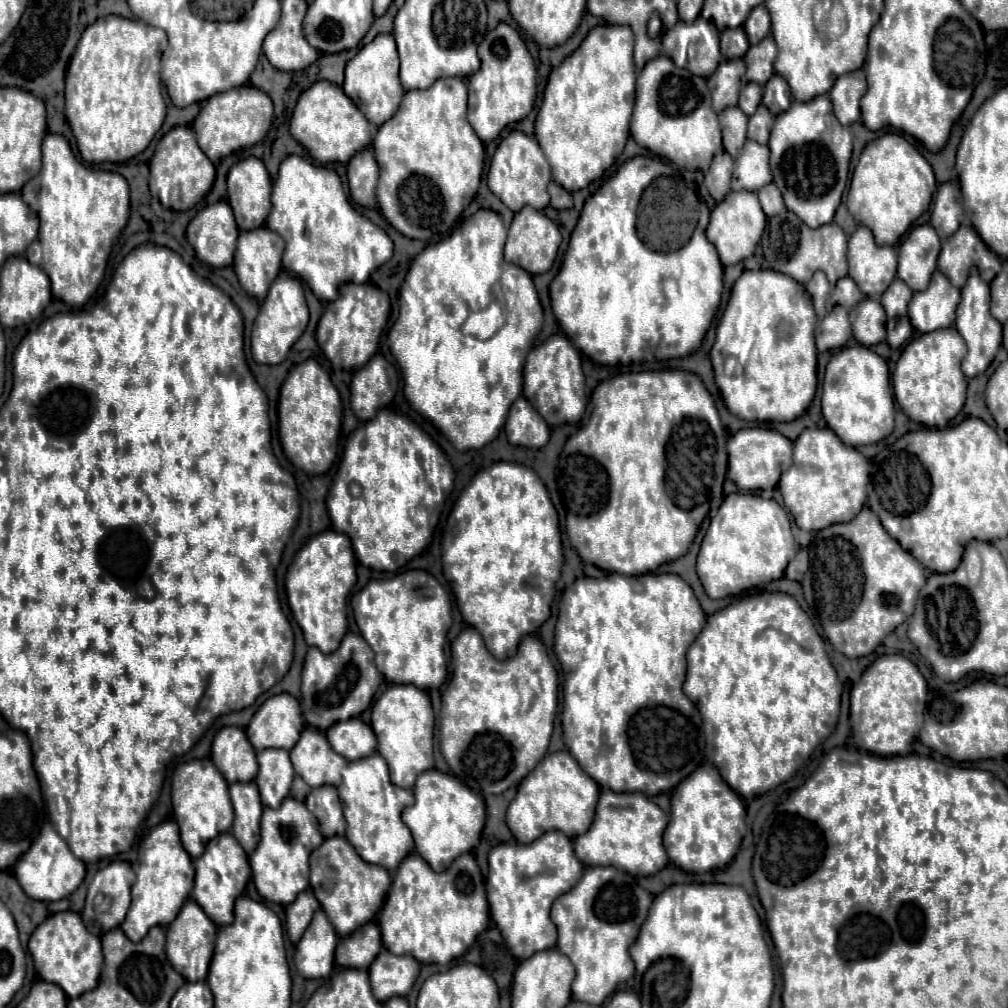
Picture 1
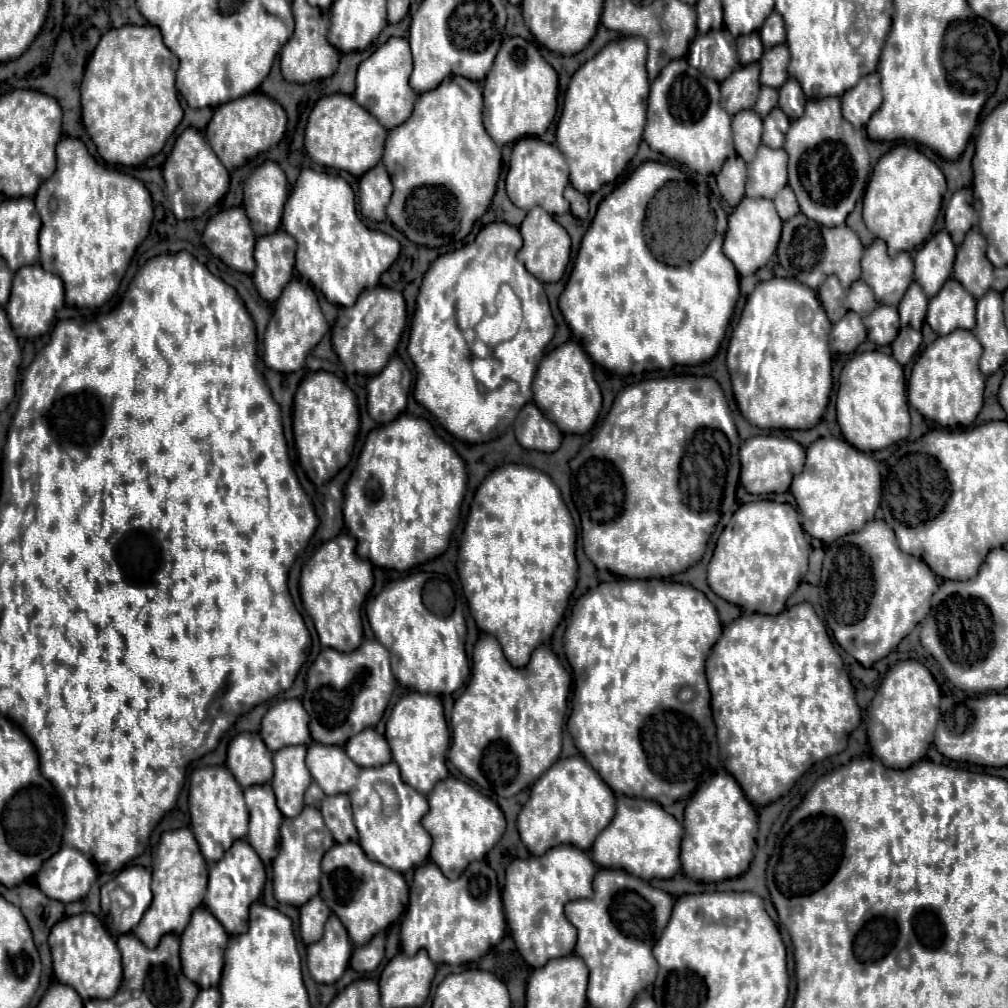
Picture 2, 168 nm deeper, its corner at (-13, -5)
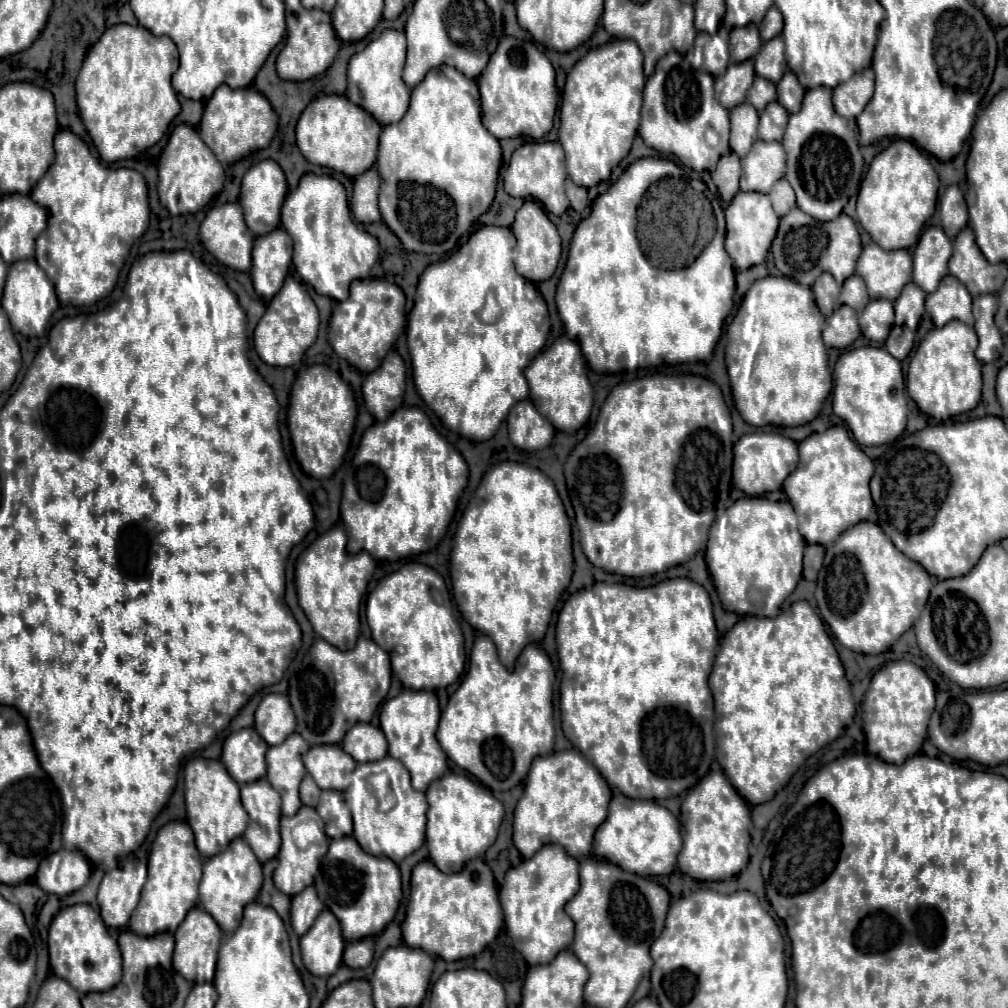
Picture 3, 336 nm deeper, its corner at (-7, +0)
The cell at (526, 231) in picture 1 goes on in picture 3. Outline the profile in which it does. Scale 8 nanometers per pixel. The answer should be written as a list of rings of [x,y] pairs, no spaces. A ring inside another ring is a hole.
[[[524,202],[524,206],[516,212],[516,220],[512,224],[512,232],[516,236],[516,250],[514,250],[514,262],[516,262],[516,270],[532,280],[534,284],[548,280],[560,260],[562,254],[562,246],[560,246],[560,236],[556,226],[550,222],[550,218],[546,216],[546,212],[538,206],[538,202]]]

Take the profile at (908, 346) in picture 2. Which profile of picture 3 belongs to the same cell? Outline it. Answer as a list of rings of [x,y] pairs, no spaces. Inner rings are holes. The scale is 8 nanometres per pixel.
[[[894,326],[888,340],[886,340],[886,350],[898,358],[904,360],[914,347],[915,333],[906,326]]]

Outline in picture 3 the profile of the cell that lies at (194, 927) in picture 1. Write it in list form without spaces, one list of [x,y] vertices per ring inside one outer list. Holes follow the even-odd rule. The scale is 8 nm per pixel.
[[[196,906],[188,912],[184,922],[176,930],[176,948],[174,948],[174,968],[180,972],[188,982],[212,982],[214,978],[214,966],[216,966],[216,954],[220,948],[220,926],[204,908]]]

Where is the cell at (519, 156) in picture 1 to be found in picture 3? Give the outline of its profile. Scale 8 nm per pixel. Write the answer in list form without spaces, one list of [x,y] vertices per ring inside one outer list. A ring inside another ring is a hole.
[[[524,142],[514,150],[510,164],[504,172],[504,190],[512,198],[532,198],[540,202],[548,212],[562,214],[568,208],[564,180],[566,180],[564,150],[560,148],[558,142]]]

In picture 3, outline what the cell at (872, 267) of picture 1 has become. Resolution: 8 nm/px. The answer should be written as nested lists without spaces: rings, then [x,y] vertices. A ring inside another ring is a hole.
[[[872,242],[862,248],[860,260],[856,264],[856,274],[866,282],[866,288],[868,288],[868,294],[872,296],[872,300],[876,300],[876,298],[896,300],[900,296],[904,284],[908,284],[912,280],[912,256],[908,250],[888,252]]]

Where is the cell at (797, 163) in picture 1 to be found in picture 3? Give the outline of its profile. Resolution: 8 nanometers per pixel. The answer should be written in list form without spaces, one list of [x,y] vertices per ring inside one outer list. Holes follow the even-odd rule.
[[[814,88],[806,92],[800,112],[790,114],[782,146],[788,154],[784,178],[796,192],[798,208],[816,220],[834,220],[840,216],[848,198],[858,192],[864,158],[848,120],[844,120],[832,108],[830,88]]]

